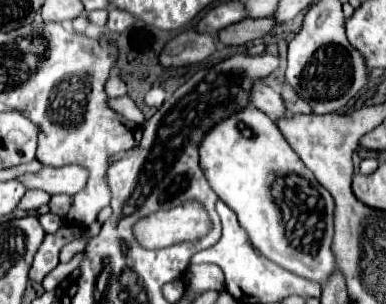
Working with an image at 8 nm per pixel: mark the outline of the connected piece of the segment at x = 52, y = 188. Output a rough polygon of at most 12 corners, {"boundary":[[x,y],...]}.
{"boundary":[[42,167],[16,179],[50,195],[74,195],[88,179],[86,169]]}

